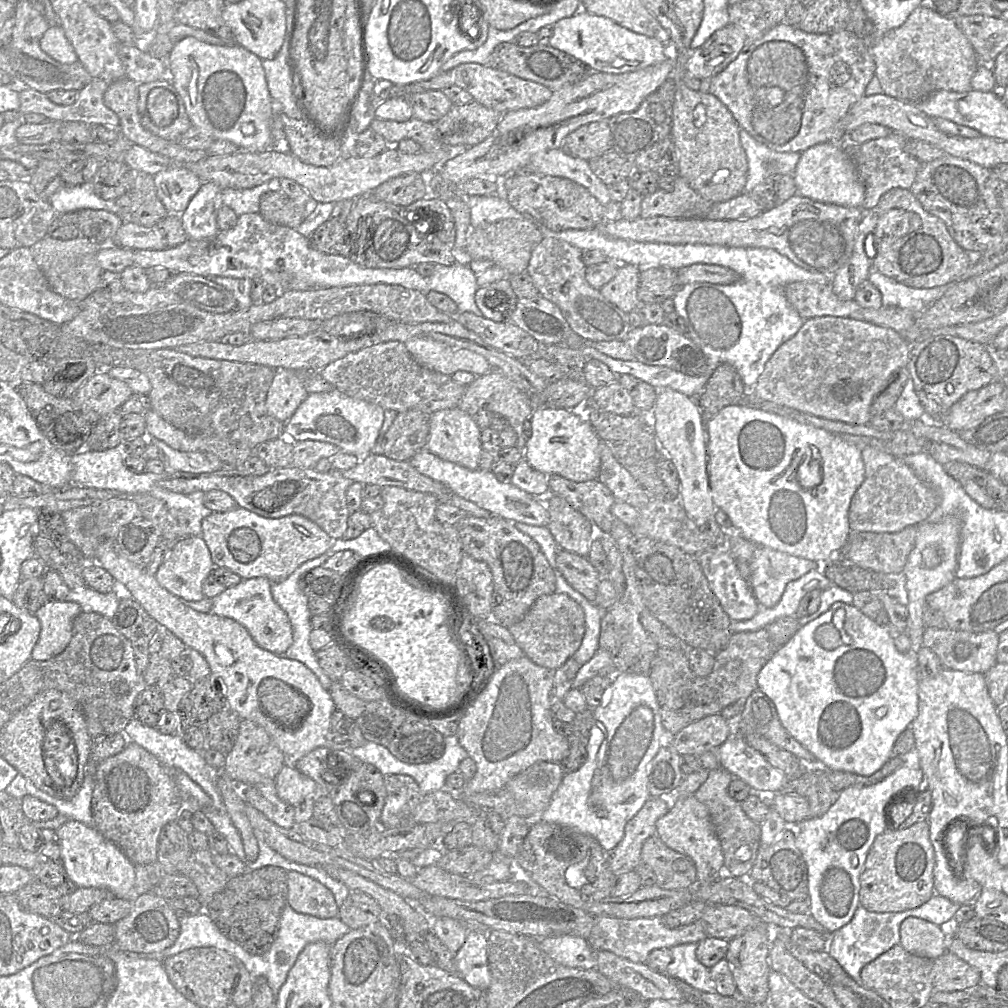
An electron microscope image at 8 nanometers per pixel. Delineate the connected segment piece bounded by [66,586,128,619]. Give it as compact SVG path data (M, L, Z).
M120 586L108 593L100 593L89 587L70 590L66 601L79 604L85 613L98 613L113 619L118 608L121 595L128 595Z

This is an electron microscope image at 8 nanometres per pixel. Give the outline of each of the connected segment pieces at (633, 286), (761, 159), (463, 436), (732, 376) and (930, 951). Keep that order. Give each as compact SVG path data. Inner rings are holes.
M619 264L616 275L599 289L601 295L624 313L640 307L637 296L641 269L630 264Z
M742 128L739 137L748 162L747 180L742 194L751 193L756 186L772 176L794 172L801 153L773 151L757 142Z
M457 407L434 412L430 415L426 449L443 460L479 469L481 429L474 417Z
M729 364L719 365L696 398L704 422L723 407L737 403L746 394L746 387L737 371Z
M908 917L900 925L900 945L909 953L934 960L948 951L949 934L945 927L917 917Z

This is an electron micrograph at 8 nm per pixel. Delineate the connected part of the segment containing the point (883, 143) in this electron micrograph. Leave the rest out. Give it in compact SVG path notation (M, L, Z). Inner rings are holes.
M892 131L892 133L883 138L877 138L862 143L846 143L846 145L844 145L844 148L852 158L859 178L865 187L865 198L862 204L864 212L872 210L879 203L880 198L889 190L893 188L910 189L914 183L922 163L904 150L907 139L912 138L907 138L899 132Z

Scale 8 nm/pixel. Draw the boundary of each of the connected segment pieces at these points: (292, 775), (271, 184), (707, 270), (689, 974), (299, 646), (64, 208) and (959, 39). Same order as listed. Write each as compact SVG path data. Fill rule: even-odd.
M285 764L274 781L278 797L293 806L308 795L319 795L318 784L293 764Z
M271 179L259 186L248 189L223 189L223 204L230 207L237 216L259 213L260 199L269 191L281 191L280 179Z
M693 264L677 271L679 280L684 286L699 282L730 285L740 278L732 269L711 264Z
M686 943L670 948L672 960L666 975L673 980L682 980L700 991L716 993L716 984L710 976L710 970L696 957L696 947L697 943Z
M330 548L326 553L300 565L285 580L281 582L271 582L272 596L275 602L286 612L292 626L292 644L284 653L285 657L304 663L317 676L322 686L327 690L330 689L333 681L318 664L316 660L316 652L310 645L310 633L313 629L311 624L312 614L309 609L309 598L299 588L299 579L310 570L322 566L323 563L333 554L335 553L332 553Z
M93 181L75 187L62 185L49 199L57 214L82 209L106 210L119 215L115 200L104 200L95 193Z
M921 5L900 27L871 43L870 54L883 93L909 103L922 101L939 90L971 90L971 78L979 65L974 48L955 21Z

